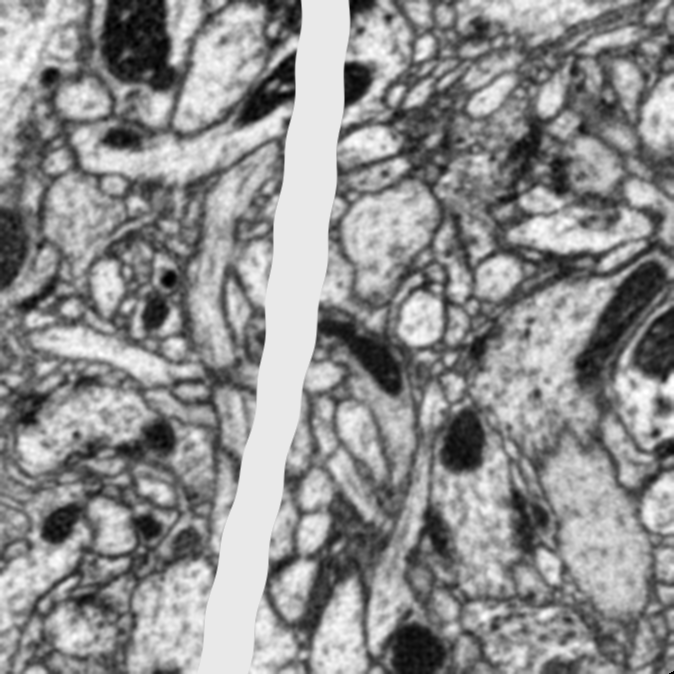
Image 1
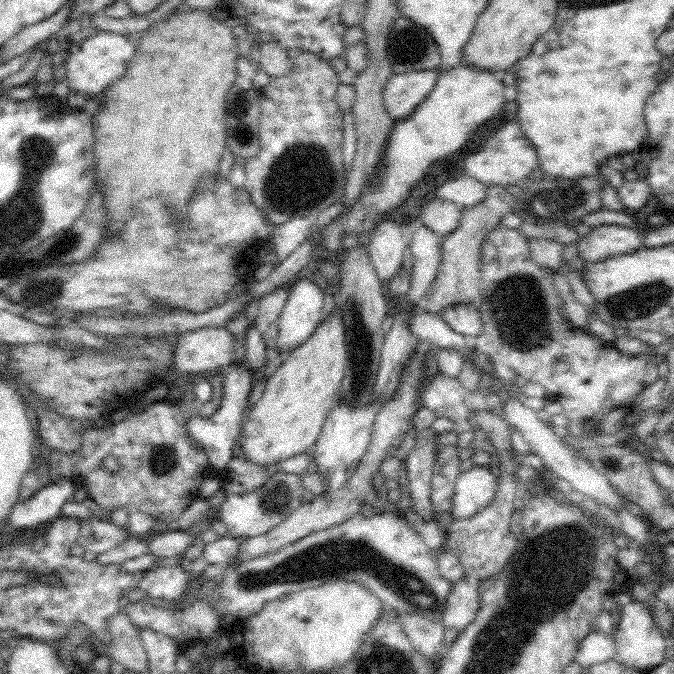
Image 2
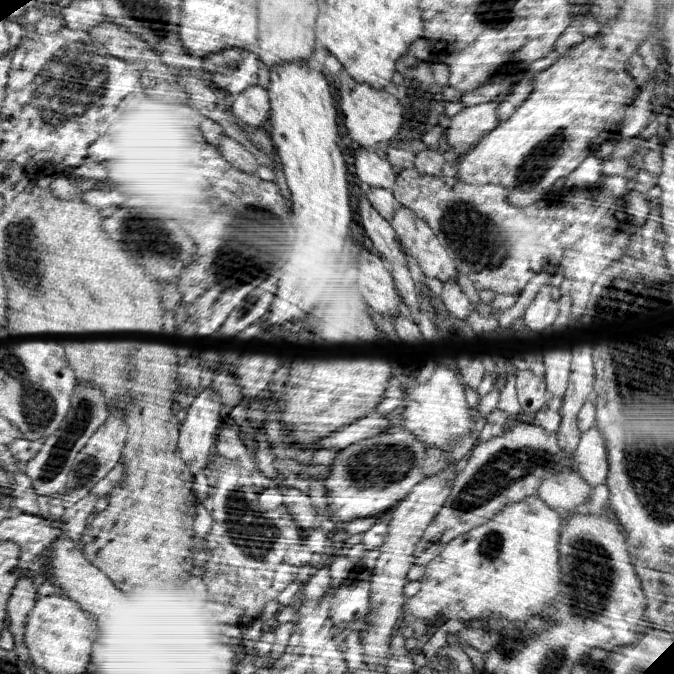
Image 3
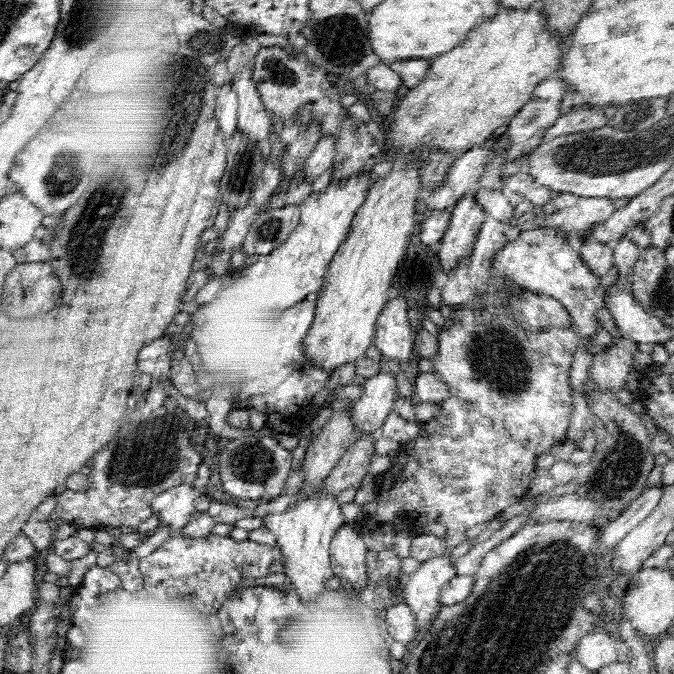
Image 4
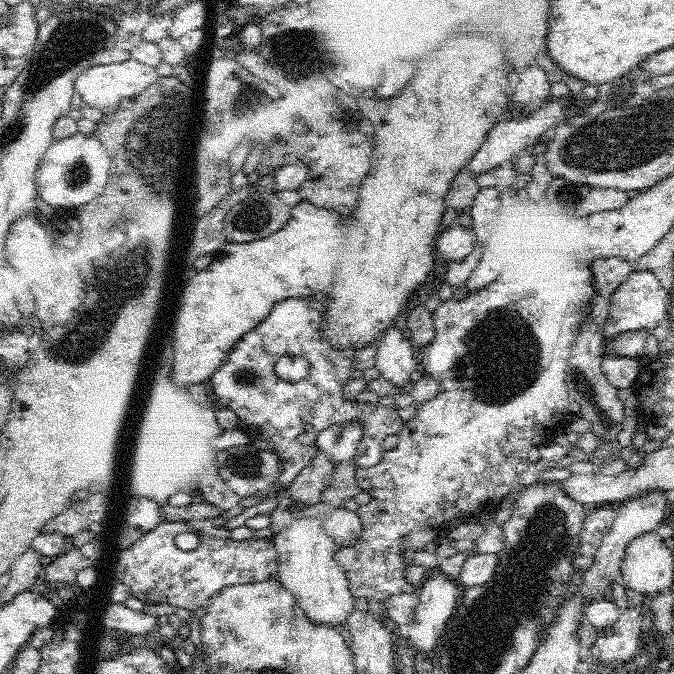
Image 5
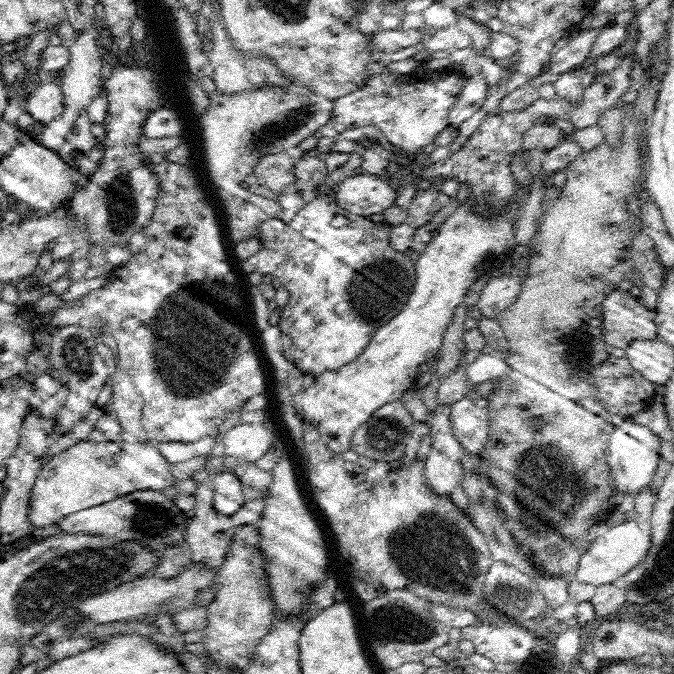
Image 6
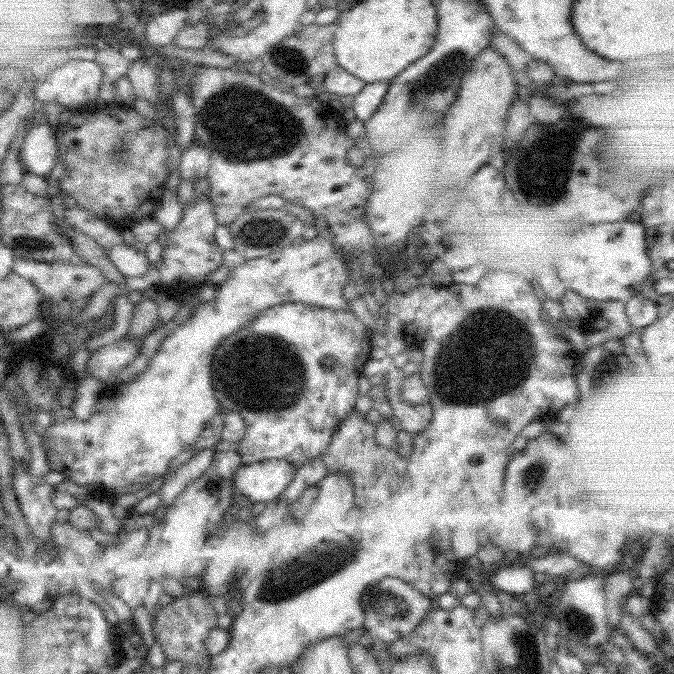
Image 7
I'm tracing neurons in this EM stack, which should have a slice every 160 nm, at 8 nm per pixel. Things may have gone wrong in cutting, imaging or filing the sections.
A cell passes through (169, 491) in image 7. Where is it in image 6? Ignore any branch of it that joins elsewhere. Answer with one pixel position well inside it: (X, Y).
(422, 208)

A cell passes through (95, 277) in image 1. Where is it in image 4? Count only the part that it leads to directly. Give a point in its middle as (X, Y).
(423, 592)

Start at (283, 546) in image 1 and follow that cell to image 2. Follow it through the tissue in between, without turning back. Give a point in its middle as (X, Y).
(458, 284)

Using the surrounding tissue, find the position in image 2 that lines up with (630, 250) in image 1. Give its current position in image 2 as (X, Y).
(56, 315)

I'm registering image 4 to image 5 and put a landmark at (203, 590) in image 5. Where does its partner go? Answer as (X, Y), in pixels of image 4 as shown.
(219, 589)

